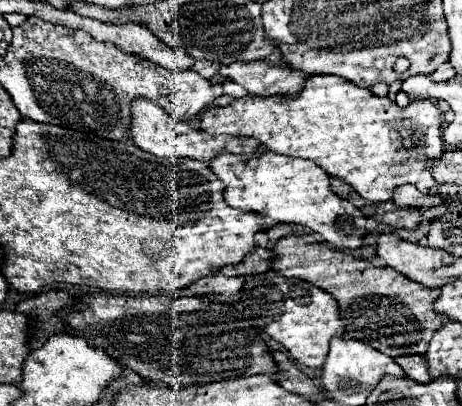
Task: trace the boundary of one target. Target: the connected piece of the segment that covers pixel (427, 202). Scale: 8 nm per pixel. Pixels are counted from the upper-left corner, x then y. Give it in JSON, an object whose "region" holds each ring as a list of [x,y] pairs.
{"region":[[[398,186],[398,190],[394,190],[394,204],[398,208],[402,206],[412,206],[412,208],[432,208],[432,206],[440,206],[446,200],[440,196],[424,196],[422,192],[418,192],[416,186]]]}

